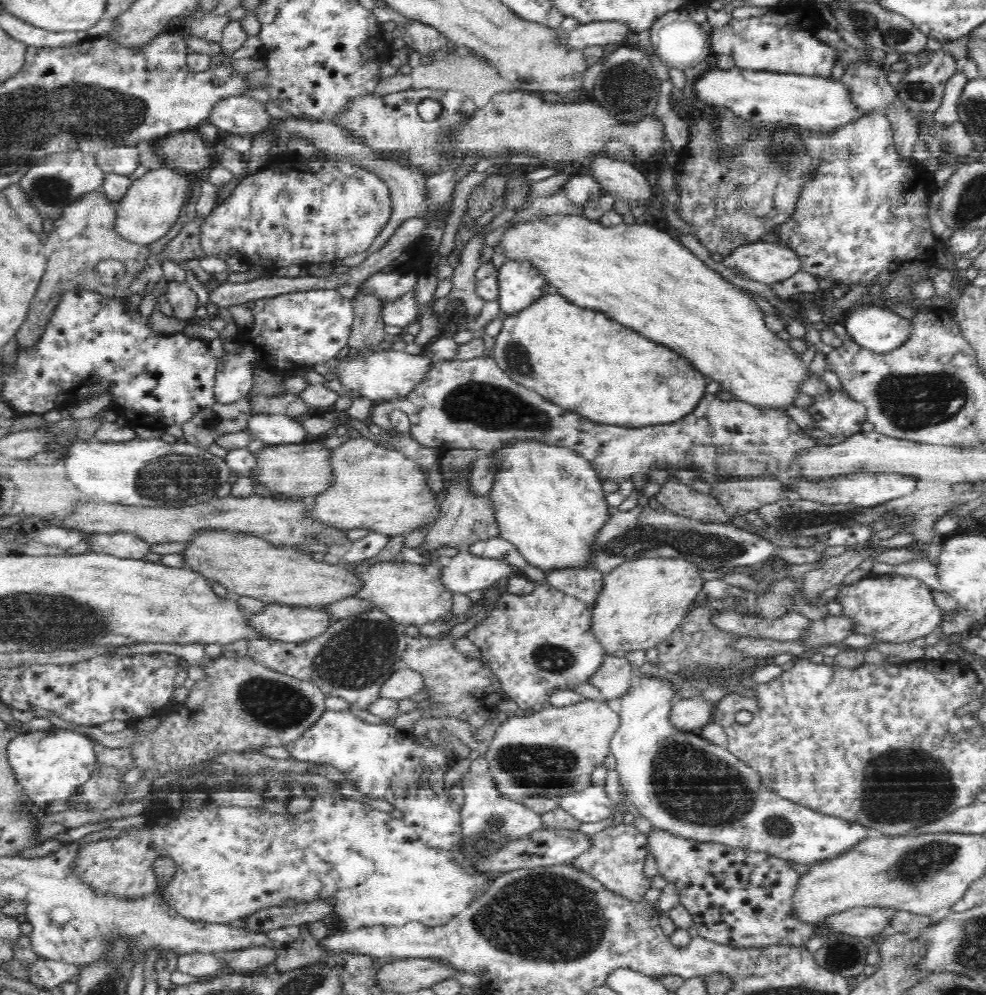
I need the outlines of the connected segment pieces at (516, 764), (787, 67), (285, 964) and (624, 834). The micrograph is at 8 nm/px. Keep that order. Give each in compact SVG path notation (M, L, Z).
M583 698L566 706L542 707L530 716L517 716L506 720L496 731L484 757L489 762L489 774L498 783L498 789L510 798L521 801L526 795L538 793L556 796L560 790L568 792L572 780L581 774L591 774L596 766L603 765L604 760L612 755L611 738L621 726L621 716L610 708L606 699Z
M777 6L778 11L768 12L761 17L749 17L739 20L733 18L724 28L712 30L710 36L710 50L713 55L730 54L740 69L750 69L796 74L830 75L831 69L838 61L836 51L816 38L813 28L806 32L798 24L790 20L790 7Z
M308 921L301 924L298 940L292 941L290 946L282 945L279 949L278 957L273 960L274 968L278 972L292 970L316 961L330 960L327 953L321 949L320 941L312 935L308 924Z
M620 824L610 826L594 835L594 846L574 858L572 864L583 871L594 875L608 889L629 899L640 899L650 887L650 878L643 873L644 861L648 858L645 847L645 834L640 833L634 825Z

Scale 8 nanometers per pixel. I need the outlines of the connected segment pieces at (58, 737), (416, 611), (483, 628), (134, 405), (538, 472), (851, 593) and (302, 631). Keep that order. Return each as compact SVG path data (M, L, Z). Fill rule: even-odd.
M54 727L13 734L7 750L14 775L24 787L27 803L38 812L54 800L72 798L96 772L98 740L78 730Z
M434 560L429 565L384 562L362 570L366 588L356 595L372 599L377 608L390 615L398 625L421 627L442 620L454 606L454 591L442 581L442 570L442 566Z
M536 583L530 592L503 594L494 607L494 613L484 625L478 625L467 633L467 638L489 659L505 687L507 699L512 699L519 708L526 710L534 704L545 703L556 690L578 690L580 684L590 683L604 665L606 646L593 630L594 614L582 602L566 591L550 584Z
M72 290L72 292L68 292L68 294L62 298L62 302L60 302L60 306L56 308L56 312L54 312L52 320L50 321L50 324L48 324L48 328L46 328L46 332L42 334L41 341L38 342L36 346L26 350L26 353L18 353L18 360L16 360L15 367L15 370L17 371L10 372L7 367L2 370L2 378L6 381L2 401L7 402L10 406L12 406L12 408L18 409L18 411L23 414L46 414L52 407L62 408L82 402L82 400L86 400L86 396L88 396L88 394L92 394L90 398L94 398L94 396L100 394L100 392L104 392L108 384L113 384L113 410L116 415L126 416L126 418L128 418L129 425L134 428L137 426L142 426L152 428L152 430L154 430L154 428L162 430L162 428L166 429L167 427L173 425L185 424L186 422L192 420L192 418L200 415L202 410L212 408L212 406L217 404L217 394L216 391L214 391L217 366L218 358L210 352L210 347L207 343L200 340L186 338L181 334L170 334L158 336L158 338L156 338L155 336L152 336L146 328L145 317L140 317L138 313L133 316L128 315L128 305L124 305L122 303L122 299L106 298L88 290ZM82 380L86 382L84 386L80 386L80 382Z
M518 442L517 445L496 451L496 455L500 457L500 466L498 480L490 497L496 505L499 535L512 542L528 564L545 572L592 569L594 558L597 557L594 546L611 515L602 479L590 463L571 450L539 445L537 442Z
M898 572L873 573L862 580L854 580L853 584L841 585L835 601L842 606L837 618L851 623L850 635L868 636L887 644L898 645L925 638L944 620L943 608L934 598L934 590L918 576L904 576Z
M266 603L264 610L253 615L253 624L281 642L296 642L325 634L336 621L328 607L293 607Z

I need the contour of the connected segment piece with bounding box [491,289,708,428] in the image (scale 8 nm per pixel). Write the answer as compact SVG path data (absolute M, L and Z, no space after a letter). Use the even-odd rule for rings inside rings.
M551 289L550 292L535 298L533 301L530 301L530 304L527 304L520 310L509 314L508 317L503 320L503 326L495 337L495 346L491 356L496 361L496 364L512 380L530 390L536 391L546 400L563 406L564 408L570 408L570 410L574 410L574 412L578 412L578 414L582 414L582 416L590 418L593 422L610 422L610 424L618 424L618 426L638 428L642 426L676 422L679 418L685 417L691 410L694 410L694 407L698 405L698 402L700 402L704 394L706 394L705 388L708 384L708 381L702 376L702 373L699 373L693 366L690 366L690 362L684 360L684 358L680 358L674 350L668 350L666 346L660 346L660 344L656 344L656 342L648 340L646 336L638 334L636 330L632 330L632 328L628 328L628 326L622 326L618 320L608 318L608 316L606 316L606 314L602 314L602 312L596 312L596 310L592 310L592 308L584 308L584 306L576 306L576 304L572 304L566 296L562 296L562 294L556 292L554 289ZM674 376L684 378L686 383L681 388L670 390L668 380L670 380L670 378L674 378Z

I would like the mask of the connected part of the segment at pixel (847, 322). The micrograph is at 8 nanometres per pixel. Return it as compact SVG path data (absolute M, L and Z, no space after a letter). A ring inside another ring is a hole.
M876 303L854 308L841 321L855 343L877 353L900 348L914 332L912 319Z

